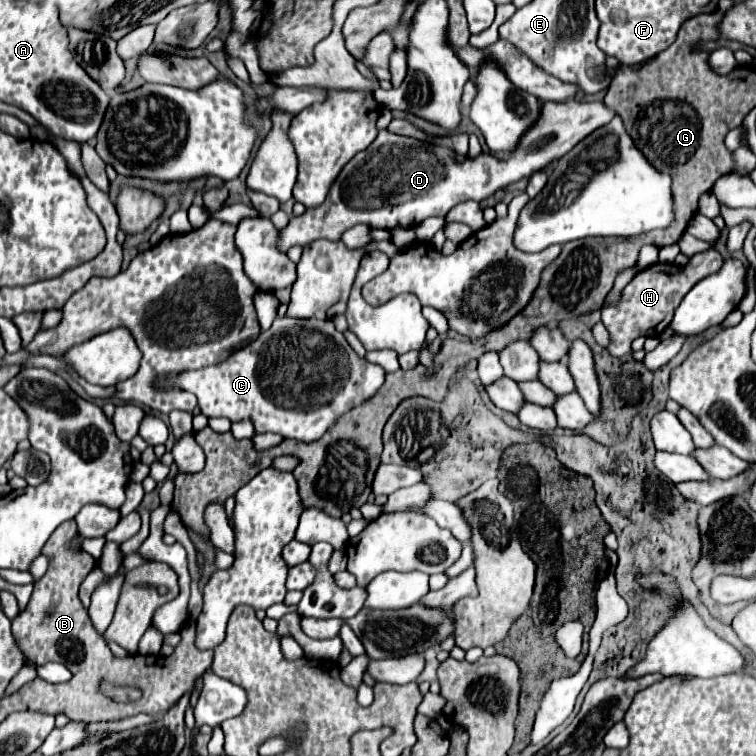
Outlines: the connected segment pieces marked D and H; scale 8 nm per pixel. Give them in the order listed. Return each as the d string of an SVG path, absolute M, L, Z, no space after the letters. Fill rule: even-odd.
M575 99L563 103L545 103L539 121L531 125L527 135L523 135L519 149L515 149L515 153L505 159L499 159L493 153L481 153L475 159L461 157L449 147L395 135L383 129L363 153L357 153L341 169L323 205L307 209L301 217L291 217L289 225L281 229L279 249L285 253L291 245L303 247L315 239L339 241L341 235L357 223L365 223L377 229L407 229L417 227L423 219L433 215L445 217L457 203L469 199L479 203L491 197L495 191L523 177L531 177L535 171L563 157L581 139L585 139L597 127L603 127L613 117L615 111L605 103L585 103Z
M707 249L689 257L689 263L677 267L675 263L655 263L647 269L641 269L633 281L621 291L617 305L605 305L601 309L601 321L609 331L607 351L613 357L623 357L631 353L631 341L637 337L659 337L671 323L675 309L681 299L699 283L703 277L715 273L723 265L723 257L715 249Z

